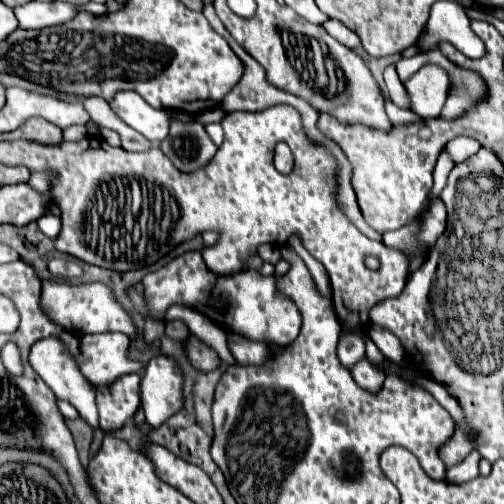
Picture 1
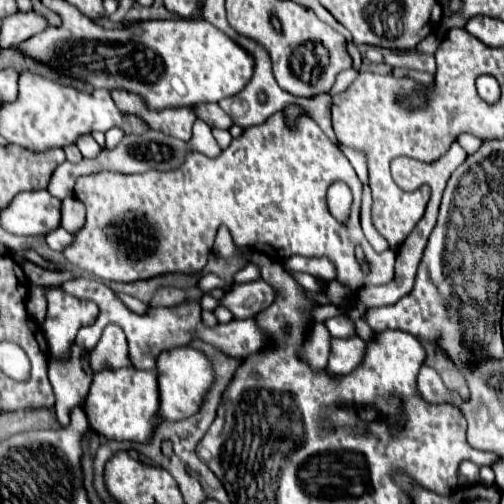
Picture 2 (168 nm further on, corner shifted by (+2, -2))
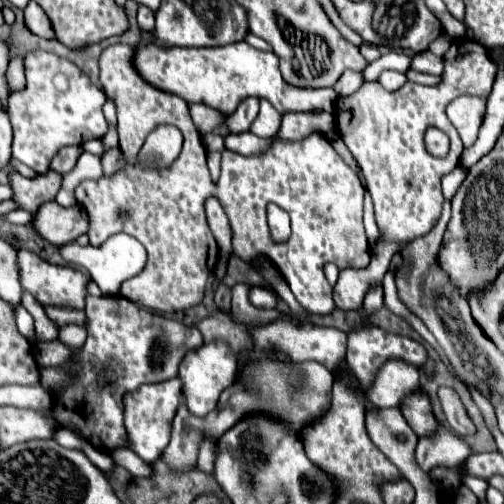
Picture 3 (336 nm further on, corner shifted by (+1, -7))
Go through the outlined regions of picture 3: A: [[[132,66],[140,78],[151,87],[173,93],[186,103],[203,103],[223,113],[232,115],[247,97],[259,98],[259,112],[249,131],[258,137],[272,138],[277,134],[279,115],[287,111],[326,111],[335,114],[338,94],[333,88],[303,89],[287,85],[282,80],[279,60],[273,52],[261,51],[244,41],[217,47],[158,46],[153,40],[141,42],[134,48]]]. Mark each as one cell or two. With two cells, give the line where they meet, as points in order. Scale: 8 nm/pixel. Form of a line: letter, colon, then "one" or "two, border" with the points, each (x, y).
A: two, border (259, 98), (265, 98), (278, 115)

